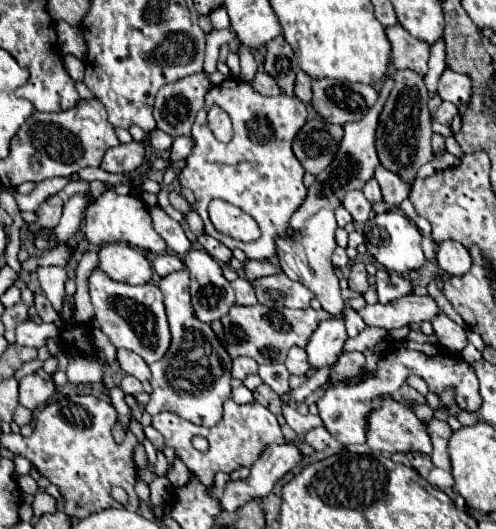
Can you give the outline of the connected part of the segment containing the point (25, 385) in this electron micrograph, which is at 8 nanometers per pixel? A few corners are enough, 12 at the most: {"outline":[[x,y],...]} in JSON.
{"outline":[[37,374],[19,382],[19,404],[35,410],[53,392],[53,382]]}

